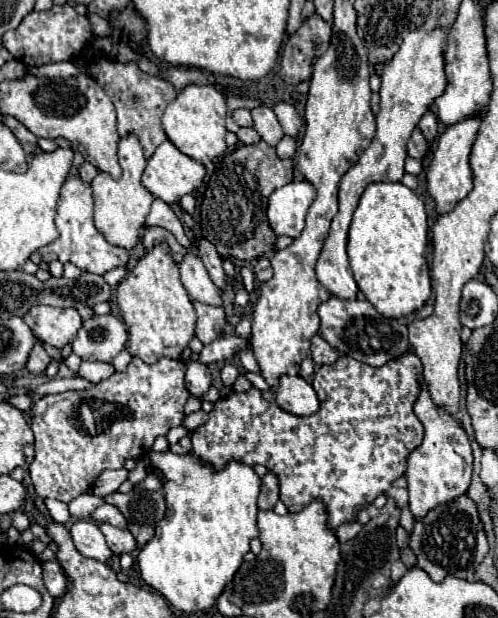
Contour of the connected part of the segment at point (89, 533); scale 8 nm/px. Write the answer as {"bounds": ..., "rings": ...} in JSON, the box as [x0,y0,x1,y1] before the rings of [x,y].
{"bounds":[70,521,112,563],"rings":[[[76,521],[70,527],[70,535],[72,535],[74,547],[84,557],[90,557],[90,559],[96,559],[96,561],[102,561],[102,563],[110,559],[112,551],[108,549],[106,539],[104,539],[104,535],[102,535],[102,531],[98,529],[96,523],[92,523],[92,521]]]}

